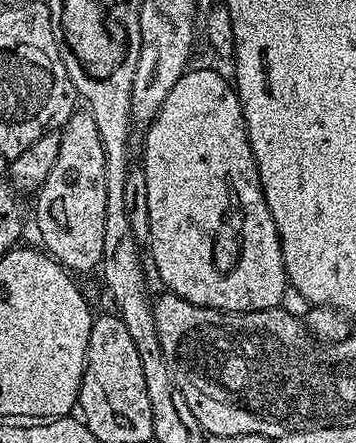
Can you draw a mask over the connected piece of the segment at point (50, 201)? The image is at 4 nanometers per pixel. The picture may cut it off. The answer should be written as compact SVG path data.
M78 109L73 112L73 116L65 122L65 126L60 128L59 134L59 157L55 160L55 165L51 165L51 173L47 173L47 181L42 185L40 191L35 196L37 202L37 231L41 234L44 250L52 258L56 259L66 271L76 273L76 271L98 270L101 258L103 257L103 217L107 213L107 181L105 180L105 154L103 153L103 141L99 137L99 128L95 125L95 117L91 117L89 112L84 109Z

